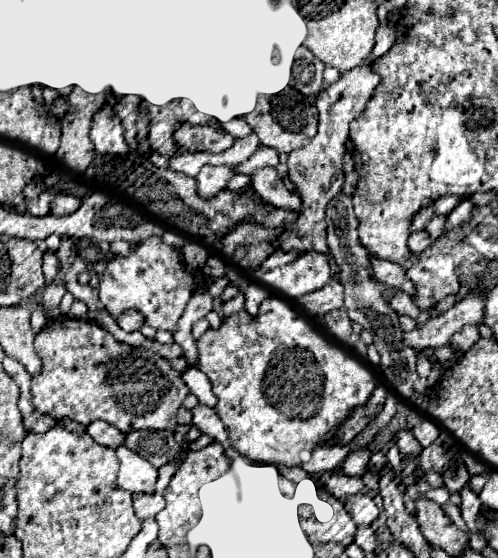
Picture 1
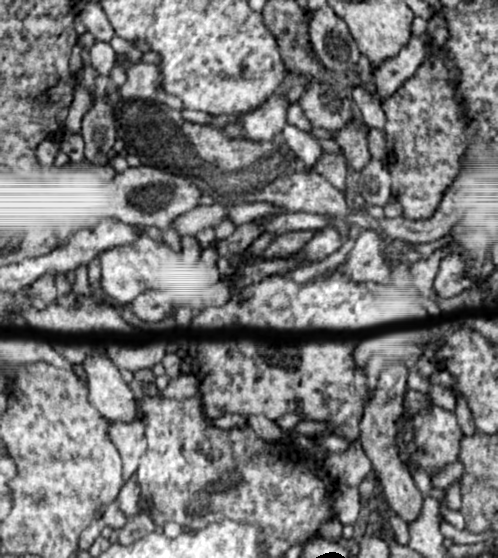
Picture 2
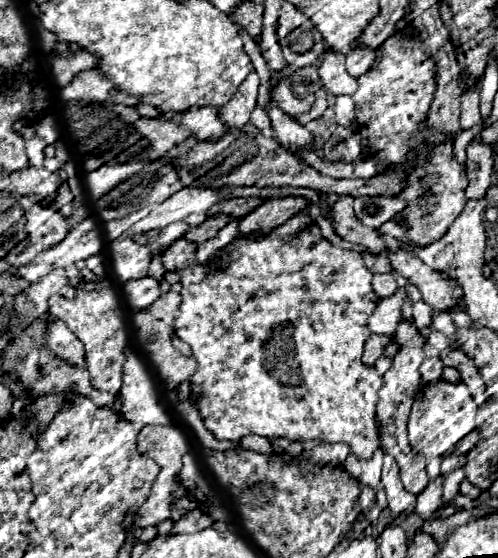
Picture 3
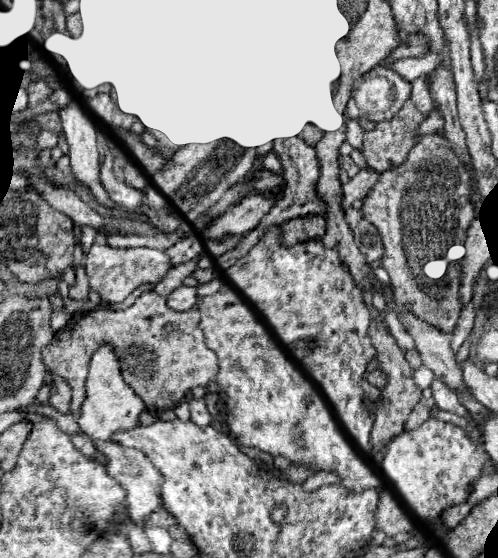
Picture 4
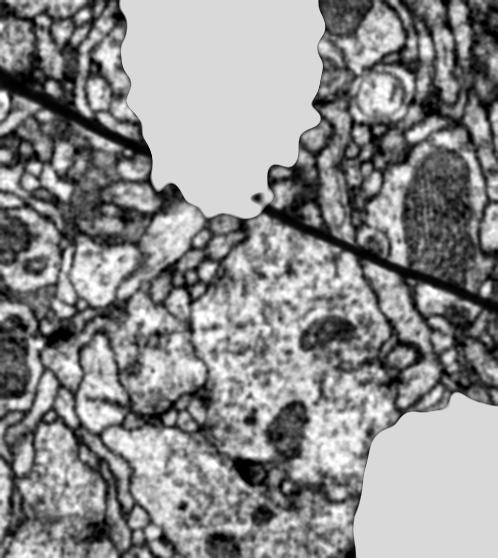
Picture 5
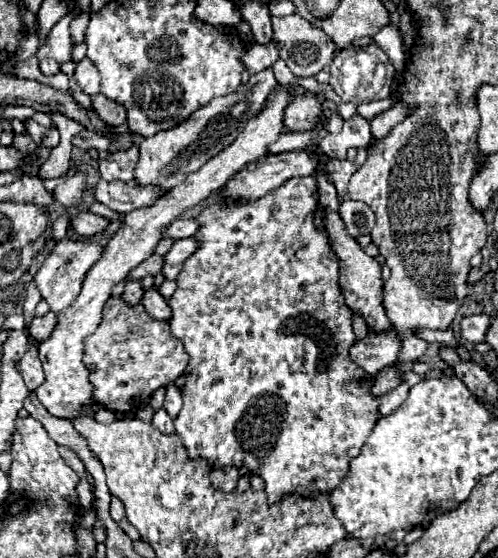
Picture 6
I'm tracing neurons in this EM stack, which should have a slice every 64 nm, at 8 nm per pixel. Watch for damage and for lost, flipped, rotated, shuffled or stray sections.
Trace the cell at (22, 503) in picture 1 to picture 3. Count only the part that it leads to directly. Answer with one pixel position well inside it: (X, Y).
(90, 488)

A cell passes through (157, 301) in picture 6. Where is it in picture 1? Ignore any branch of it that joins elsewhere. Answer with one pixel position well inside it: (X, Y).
(131, 321)

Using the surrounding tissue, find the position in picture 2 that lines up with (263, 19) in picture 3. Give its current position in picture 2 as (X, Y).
(303, 20)

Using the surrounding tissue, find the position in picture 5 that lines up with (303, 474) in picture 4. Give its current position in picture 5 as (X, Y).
(290, 476)

